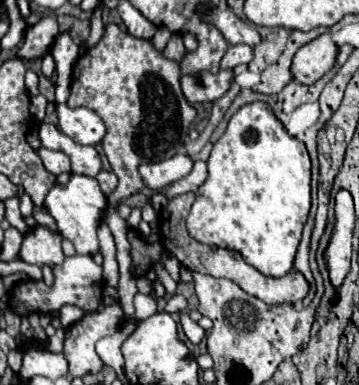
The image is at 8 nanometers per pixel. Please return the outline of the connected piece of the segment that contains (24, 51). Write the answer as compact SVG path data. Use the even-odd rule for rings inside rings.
M44 17L42 21L38 21L36 25L26 29L24 35L24 43L18 49L20 59L40 59L42 55L46 55L52 47L52 41L56 39L58 31L58 21L54 17Z

